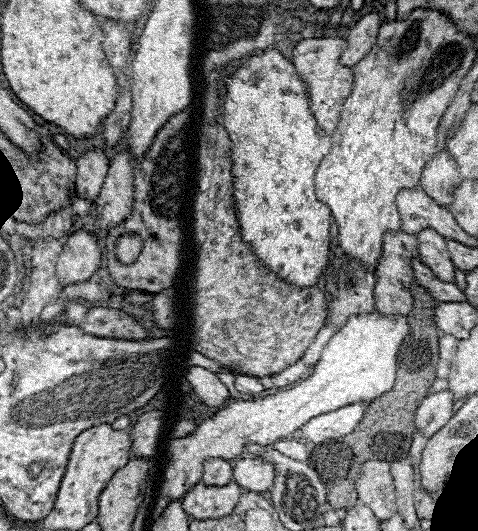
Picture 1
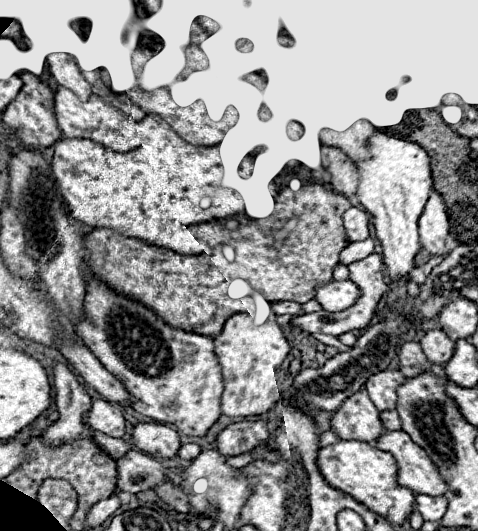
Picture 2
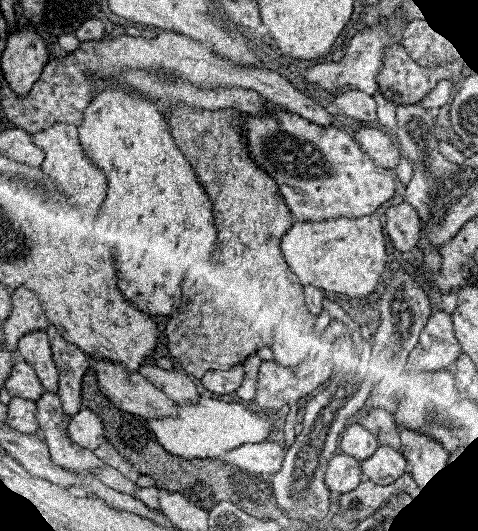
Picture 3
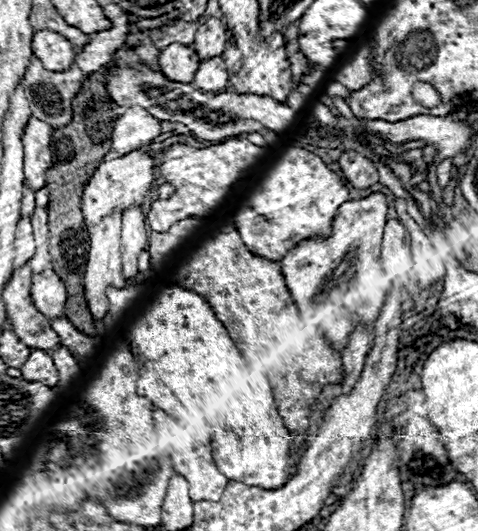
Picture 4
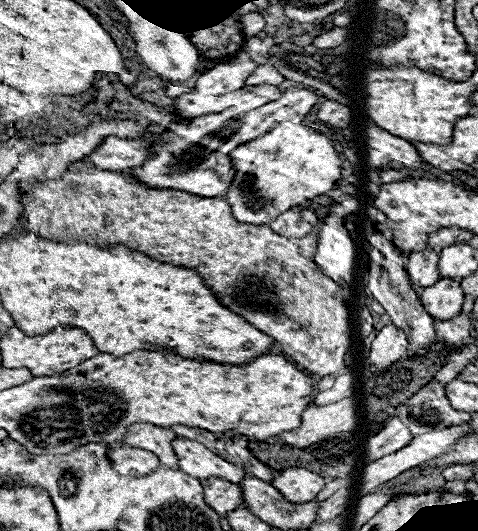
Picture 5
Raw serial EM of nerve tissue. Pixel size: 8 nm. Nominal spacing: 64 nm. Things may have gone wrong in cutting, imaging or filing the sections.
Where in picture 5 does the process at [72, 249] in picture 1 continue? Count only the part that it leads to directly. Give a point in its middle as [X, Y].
[246, 99]

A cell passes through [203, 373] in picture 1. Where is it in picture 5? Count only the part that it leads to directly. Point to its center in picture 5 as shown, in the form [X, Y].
[339, 259]

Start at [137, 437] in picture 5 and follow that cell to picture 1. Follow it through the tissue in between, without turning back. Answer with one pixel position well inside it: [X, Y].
[415, 208]

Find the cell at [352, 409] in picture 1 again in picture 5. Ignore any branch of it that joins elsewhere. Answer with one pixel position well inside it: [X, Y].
[389, 344]

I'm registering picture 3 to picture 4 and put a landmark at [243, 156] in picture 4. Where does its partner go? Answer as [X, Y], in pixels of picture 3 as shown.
[315, 370]

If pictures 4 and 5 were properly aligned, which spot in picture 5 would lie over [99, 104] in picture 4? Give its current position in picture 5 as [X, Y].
[410, 378]

